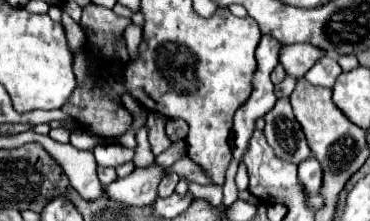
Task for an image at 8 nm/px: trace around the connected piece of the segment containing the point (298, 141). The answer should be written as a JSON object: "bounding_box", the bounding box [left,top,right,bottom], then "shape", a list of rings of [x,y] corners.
{"bounding_box":[265,98,311,164],"shape":[[[279,98],[275,108],[265,114],[265,138],[275,154],[293,164],[301,164],[311,156],[307,140],[299,122],[293,116],[293,108],[289,98]]]}

